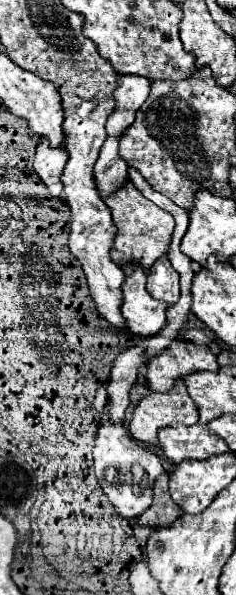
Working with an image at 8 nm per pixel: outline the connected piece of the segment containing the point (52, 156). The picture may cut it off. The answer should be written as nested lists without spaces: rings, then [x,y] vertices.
[[[40,141],[38,149],[36,149],[36,161],[34,161],[34,171],[40,175],[40,179],[48,185],[50,189],[50,197],[62,197],[62,171],[66,165],[68,157],[66,157],[66,149],[62,145],[62,149],[50,149],[50,145],[46,145],[46,141]]]

